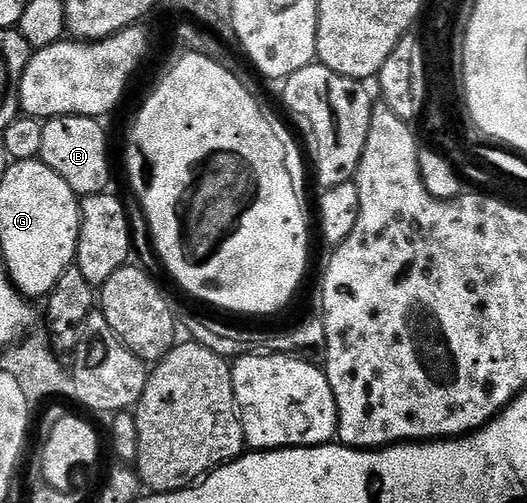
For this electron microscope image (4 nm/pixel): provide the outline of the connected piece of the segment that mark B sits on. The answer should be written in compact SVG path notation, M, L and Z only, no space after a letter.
M54 116L45 119L40 129L39 160L50 166L80 198L103 193L112 176L108 165L108 136L100 123L91 116Z

